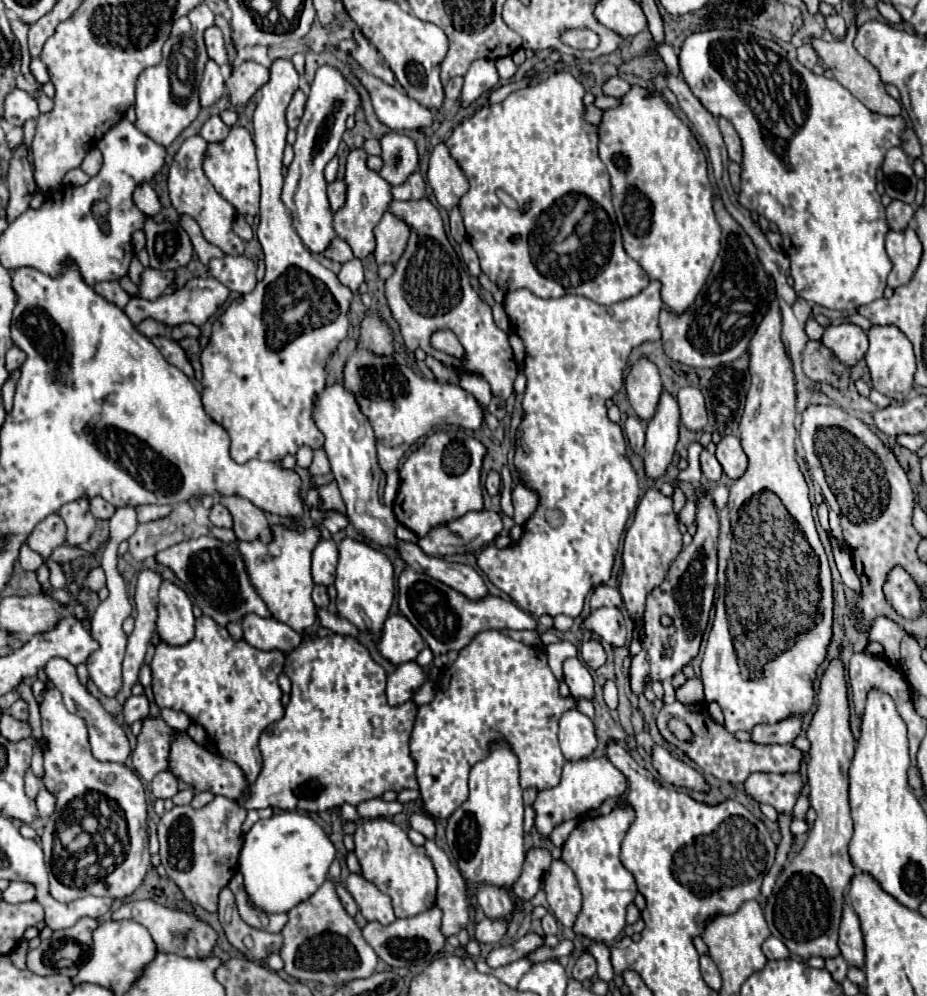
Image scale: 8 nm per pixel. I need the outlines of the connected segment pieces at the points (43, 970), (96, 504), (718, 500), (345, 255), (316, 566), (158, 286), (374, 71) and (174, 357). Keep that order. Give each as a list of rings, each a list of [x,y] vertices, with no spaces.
[[[40,946],[38,950],[30,950],[30,952],[28,952],[28,968],[30,968],[34,974],[38,974],[38,976],[48,976],[48,974],[54,974],[54,972],[56,972],[56,968],[44,966],[44,962],[42,962],[44,950],[46,950],[46,946]]]
[[[94,496],[90,498],[90,512],[96,516],[96,518],[102,518],[102,520],[108,520],[112,514],[114,514],[114,506],[108,504],[104,498],[100,496]]]
[[[718,484],[718,486],[714,488],[714,492],[712,492],[712,498],[714,498],[716,508],[722,510],[722,508],[726,506],[726,502],[728,502],[728,488],[726,488],[724,484]]]
[[[338,238],[332,242],[332,248],[328,248],[328,252],[324,252],[322,256],[332,258],[332,260],[336,260],[340,264],[346,264],[346,262],[350,262],[354,258],[350,246],[344,240],[338,240]]]
[[[320,540],[312,552],[312,578],[316,584],[332,586],[336,580],[338,544],[334,540]]]
[[[150,267],[144,269],[142,274],[142,284],[140,284],[140,294],[146,298],[146,300],[156,300],[162,296],[162,292],[174,282],[176,278],[176,272],[161,271]]]
[[[354,28],[354,42],[356,42],[356,50],[350,52],[350,56],[360,64],[362,70],[366,70],[368,74],[392,84],[394,74],[390,72],[390,68],[386,66],[386,62],[380,58],[378,50],[364,38],[364,34],[360,32],[360,28]]]
[[[152,338],[152,344],[162,352],[162,356],[166,358],[166,360],[170,360],[172,362],[172,366],[178,366],[186,376],[190,376],[190,378],[194,378],[194,368],[192,368],[192,364],[190,364],[190,360],[186,358],[186,352],[178,346],[178,344],[174,344],[172,340],[168,340],[168,338]]]

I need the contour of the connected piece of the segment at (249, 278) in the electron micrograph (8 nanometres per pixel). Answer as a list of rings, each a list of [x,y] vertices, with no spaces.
[[[224,256],[220,260],[210,260],[208,272],[228,290],[238,294],[248,294],[256,286],[256,262],[248,256]]]

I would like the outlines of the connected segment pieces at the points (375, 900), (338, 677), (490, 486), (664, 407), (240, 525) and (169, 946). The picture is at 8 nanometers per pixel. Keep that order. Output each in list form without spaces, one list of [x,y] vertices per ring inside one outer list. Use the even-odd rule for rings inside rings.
[[[350,874],[346,880],[346,888],[368,922],[376,920],[380,924],[390,924],[396,920],[390,898],[380,892],[372,882],[364,880],[360,874]]]
[[[304,636],[304,640],[300,642],[298,648],[294,648],[292,652],[286,654],[286,664],[284,664],[284,674],[290,678],[292,682],[292,694],[290,694],[290,702],[286,706],[286,714],[282,720],[270,724],[264,734],[260,736],[260,752],[262,752],[262,772],[258,776],[258,780],[254,784],[248,786],[246,794],[242,798],[238,798],[236,802],[246,808],[246,810],[258,810],[258,808],[282,808],[282,810],[300,810],[300,812],[322,812],[322,810],[330,810],[330,808],[338,808],[342,804],[360,804],[364,800],[372,800],[372,798],[380,798],[386,790],[406,790],[406,788],[418,788],[418,780],[416,780],[416,760],[410,754],[410,734],[416,722],[416,714],[418,714],[418,706],[416,704],[400,704],[400,706],[390,706],[386,700],[386,678],[388,672],[384,670],[384,666],[380,666],[368,646],[364,642],[360,642],[354,636],[326,636],[326,638],[312,638],[312,636]]]
[[[490,472],[488,478],[486,478],[486,490],[490,496],[496,496],[500,492],[500,486],[502,486],[502,480],[500,480],[500,474],[498,472]]]
[[[664,390],[656,414],[652,416],[652,420],[648,420],[646,426],[646,446],[644,446],[646,476],[660,478],[666,472],[678,442],[678,424],[680,424],[680,408],[676,396]]]
[[[220,496],[220,502],[230,510],[234,518],[234,532],[238,540],[270,540],[268,520],[264,512],[242,496]]]
[[[132,900],[128,904],[122,904],[114,914],[114,920],[122,920],[122,918],[132,918],[138,920],[140,924],[144,924],[148,928],[148,932],[152,934],[152,940],[156,942],[156,948],[160,952],[172,952],[178,956],[188,956],[188,958],[206,958],[212,954],[212,948],[216,946],[218,940],[218,932],[212,930],[212,926],[198,918],[196,914],[188,914],[182,910],[172,910],[166,908],[154,900]]]

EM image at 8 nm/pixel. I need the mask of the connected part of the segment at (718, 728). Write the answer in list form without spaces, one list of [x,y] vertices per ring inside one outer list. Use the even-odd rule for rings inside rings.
[[[680,702],[664,704],[664,708],[656,716],[656,726],[658,726],[658,730],[660,730],[660,734],[662,734],[662,738],[666,742],[670,742],[678,750],[682,750],[704,772],[714,774],[716,778],[726,780],[730,784],[742,784],[752,772],[798,772],[798,768],[800,768],[800,754],[802,752],[798,748],[794,748],[792,744],[780,746],[780,744],[740,742],[722,724],[718,724],[716,720],[710,718],[706,704],[694,704],[694,706],[686,706],[686,704],[680,704]],[[668,716],[680,716],[680,718],[684,718],[692,726],[692,730],[696,732],[696,742],[686,744],[686,742],[680,742],[678,738],[674,738],[668,732],[668,728],[666,728]]]

